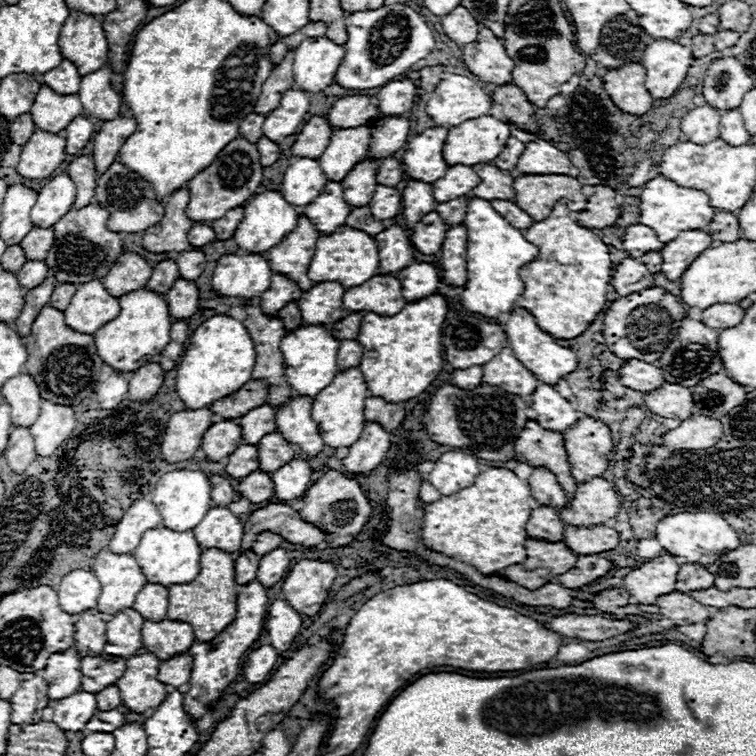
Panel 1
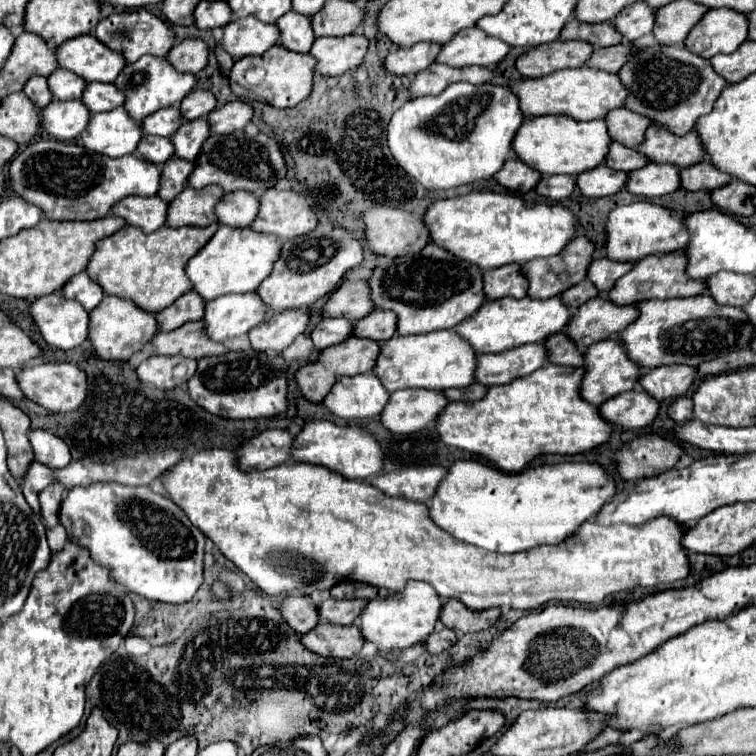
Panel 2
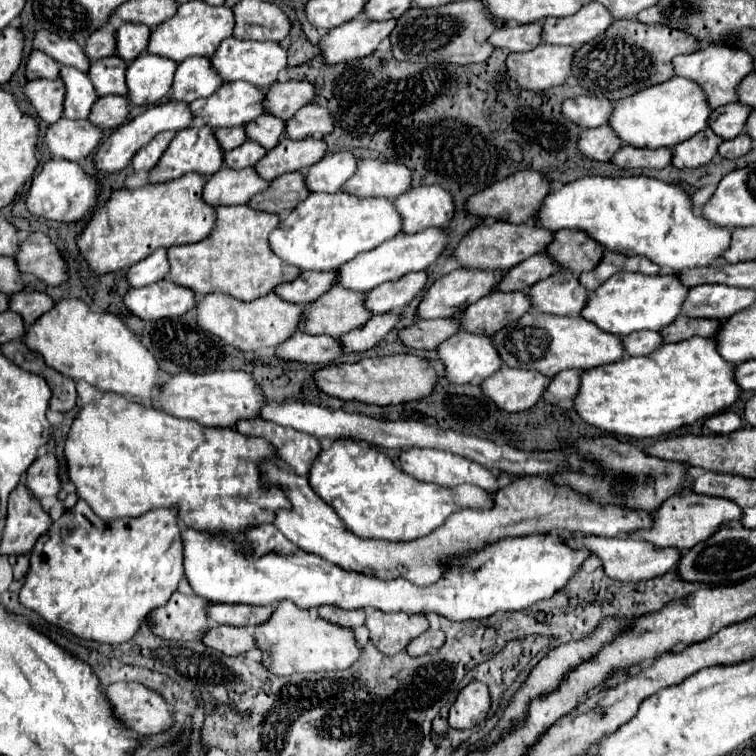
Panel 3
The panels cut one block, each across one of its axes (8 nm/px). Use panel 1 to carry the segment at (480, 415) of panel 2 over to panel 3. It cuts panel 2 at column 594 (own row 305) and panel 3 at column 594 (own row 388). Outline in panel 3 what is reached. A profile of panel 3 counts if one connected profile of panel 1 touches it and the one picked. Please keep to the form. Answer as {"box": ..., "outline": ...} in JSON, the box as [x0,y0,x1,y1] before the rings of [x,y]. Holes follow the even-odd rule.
{"box":[574,336,742,438],"outline":[[[696,336],[662,344],[650,356],[626,356],[620,362],[586,370],[574,408],[586,424],[604,432],[656,438],[730,408],[742,394],[734,380],[734,368],[736,364],[720,356],[712,338]]]}

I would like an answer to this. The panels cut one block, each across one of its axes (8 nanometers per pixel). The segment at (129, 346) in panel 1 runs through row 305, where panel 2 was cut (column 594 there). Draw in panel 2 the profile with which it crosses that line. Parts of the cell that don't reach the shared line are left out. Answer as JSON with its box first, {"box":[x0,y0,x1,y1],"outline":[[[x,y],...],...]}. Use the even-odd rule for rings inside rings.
{"box":[512,116,610,176],"outline":[[[542,116],[542,118],[526,118],[514,136],[512,150],[530,168],[538,170],[542,176],[552,174],[568,174],[578,176],[586,170],[596,168],[604,162],[608,154],[610,136],[604,120],[578,122],[570,116]]]}

